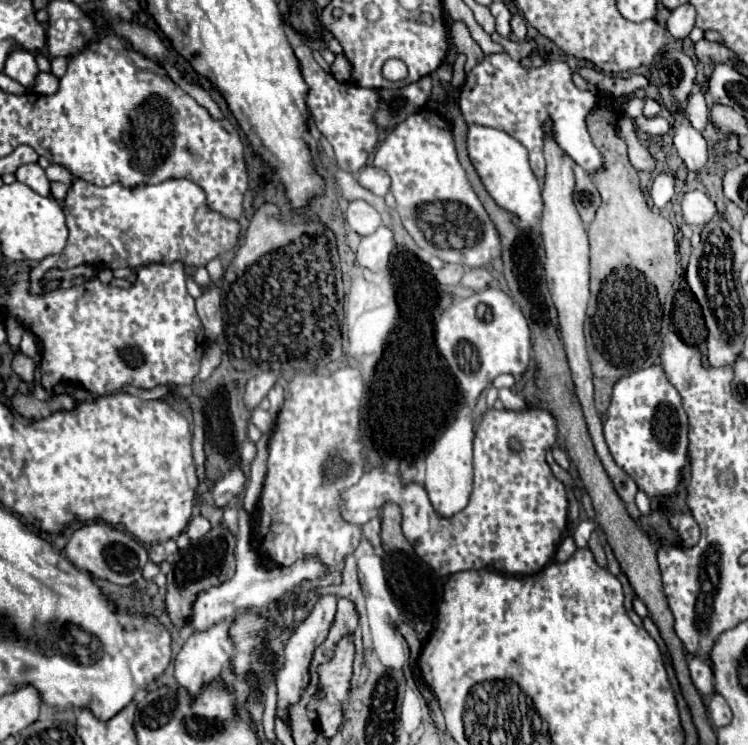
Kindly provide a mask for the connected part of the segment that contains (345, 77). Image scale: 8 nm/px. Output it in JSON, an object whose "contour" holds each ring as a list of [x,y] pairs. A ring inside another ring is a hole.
{"contour":[[[339,54],[339,56],[335,58],[335,62],[331,64],[331,74],[333,74],[337,80],[343,80],[343,82],[349,82],[349,80],[351,80],[353,66],[351,66],[351,62],[345,58],[345,54]]]}

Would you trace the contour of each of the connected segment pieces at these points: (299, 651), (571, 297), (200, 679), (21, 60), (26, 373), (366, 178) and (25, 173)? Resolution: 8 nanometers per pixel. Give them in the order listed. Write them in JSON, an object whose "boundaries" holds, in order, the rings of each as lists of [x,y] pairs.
{"boundaries":[[[[327,594],[321,596],[319,602],[315,604],[313,612],[309,614],[309,618],[291,634],[287,646],[285,646],[285,658],[281,668],[275,674],[275,684],[277,684],[277,716],[287,724],[287,728],[291,728],[291,704],[299,702],[299,698],[303,696],[307,684],[309,684],[309,664],[311,664],[311,656],[317,644],[321,644],[327,638],[327,632],[331,628],[331,622],[335,618],[335,608],[337,608],[337,598]]],[[[547,136],[545,140],[545,160],[547,160],[547,176],[545,176],[545,186],[543,186],[543,220],[541,220],[541,234],[543,234],[543,242],[545,242],[545,276],[547,276],[547,286],[553,298],[553,304],[557,308],[559,314],[559,328],[561,328],[561,340],[567,352],[567,360],[569,360],[569,368],[573,374],[573,382],[575,382],[575,392],[577,398],[581,402],[587,426],[589,426],[589,434],[591,440],[595,444],[597,456],[603,464],[603,468],[607,470],[607,474],[611,476],[611,482],[617,490],[617,494],[621,496],[621,500],[625,502],[625,508],[629,512],[631,518],[639,520],[641,512],[637,510],[635,504],[635,494],[637,494],[637,484],[631,480],[631,476],[627,476],[611,458],[609,448],[605,444],[603,438],[603,428],[601,428],[601,416],[593,404],[593,372],[591,372],[591,364],[587,360],[587,352],[585,352],[585,336],[583,336],[583,322],[585,322],[585,308],[589,302],[589,242],[587,242],[587,234],[585,234],[585,226],[579,220],[579,214],[575,210],[573,204],[573,160],[555,144],[555,140],[551,136]]],[[[231,618],[221,620],[215,624],[215,628],[209,628],[207,632],[195,632],[189,636],[189,640],[183,644],[181,652],[175,658],[175,680],[181,690],[187,690],[191,698],[197,698],[197,694],[211,682],[211,678],[217,678],[221,674],[223,666],[233,656],[233,644],[227,636],[227,628],[231,624]]],[[[19,48],[19,50],[13,50],[9,54],[3,72],[9,78],[21,82],[27,90],[31,90],[33,84],[35,84],[35,76],[37,76],[39,70],[37,70],[37,64],[35,64],[35,56],[29,50]]],[[[19,352],[19,354],[13,356],[13,370],[23,380],[31,382],[33,380],[33,374],[35,374],[35,362],[33,362],[33,358],[27,358],[25,354]]],[[[367,164],[361,172],[359,172],[359,184],[367,190],[371,190],[377,196],[385,196],[389,192],[391,186],[391,178],[387,176],[387,172],[383,172],[381,168]]],[[[23,164],[15,172],[17,180],[33,188],[41,196],[49,196],[49,180],[45,176],[45,170],[39,164]]]]}

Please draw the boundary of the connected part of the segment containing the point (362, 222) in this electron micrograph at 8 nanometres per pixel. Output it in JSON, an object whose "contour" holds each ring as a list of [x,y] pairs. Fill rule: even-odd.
{"contour":[[[365,200],[349,202],[349,206],[345,210],[345,220],[347,220],[349,228],[359,232],[361,236],[375,232],[381,226],[379,212],[371,204],[367,204]]]}

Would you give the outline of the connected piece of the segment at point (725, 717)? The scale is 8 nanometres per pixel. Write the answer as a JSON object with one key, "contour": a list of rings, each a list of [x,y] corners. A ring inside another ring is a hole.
{"contour":[[[713,694],[707,710],[709,710],[709,716],[711,716],[711,720],[717,728],[727,726],[731,722],[731,708],[729,708],[727,700],[721,694]]]}

